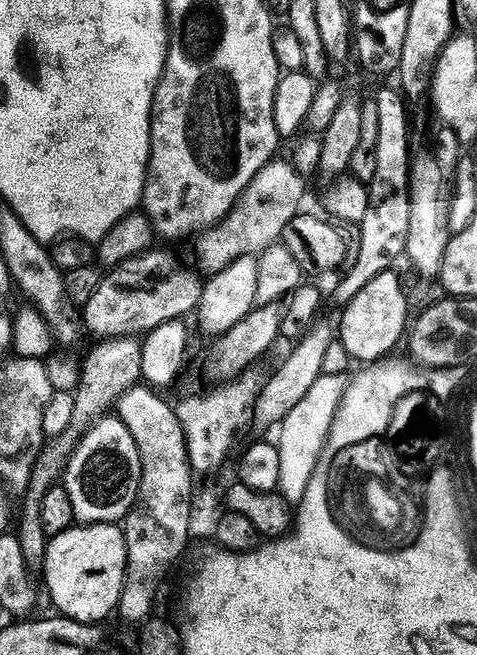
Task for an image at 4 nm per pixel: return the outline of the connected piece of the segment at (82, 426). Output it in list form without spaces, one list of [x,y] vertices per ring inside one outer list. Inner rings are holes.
[[[136,336],[108,338],[99,341],[99,344],[83,362],[80,372],[80,383],[76,394],[76,406],[71,413],[71,422],[59,437],[45,445],[40,452],[35,470],[31,476],[29,491],[36,496],[43,496],[60,479],[65,471],[68,459],[76,449],[77,443],[88,430],[90,423],[101,417],[108,406],[113,407],[116,397],[128,389],[139,385],[143,379],[144,371],[144,348],[141,339]]]

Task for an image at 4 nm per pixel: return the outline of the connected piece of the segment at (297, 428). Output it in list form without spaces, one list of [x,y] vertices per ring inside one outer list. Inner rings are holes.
[[[347,375],[320,376],[318,382],[314,382],[314,386],[310,386],[308,393],[296,403],[294,410],[290,410],[283,424],[279,425],[280,486],[278,492],[289,505],[299,505],[301,498],[306,494],[306,486],[317,464],[321,463],[325,455],[325,445],[331,434],[332,423],[349,383]]]

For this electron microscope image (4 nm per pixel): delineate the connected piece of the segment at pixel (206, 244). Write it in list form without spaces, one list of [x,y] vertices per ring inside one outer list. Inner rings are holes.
[[[276,158],[264,165],[264,169],[252,179],[250,186],[223,222],[199,237],[197,243],[201,260],[212,264],[211,271],[217,273],[238,257],[257,255],[275,245],[287,224],[302,212],[300,203],[304,200],[303,178],[302,172],[287,159],[284,161]]]

